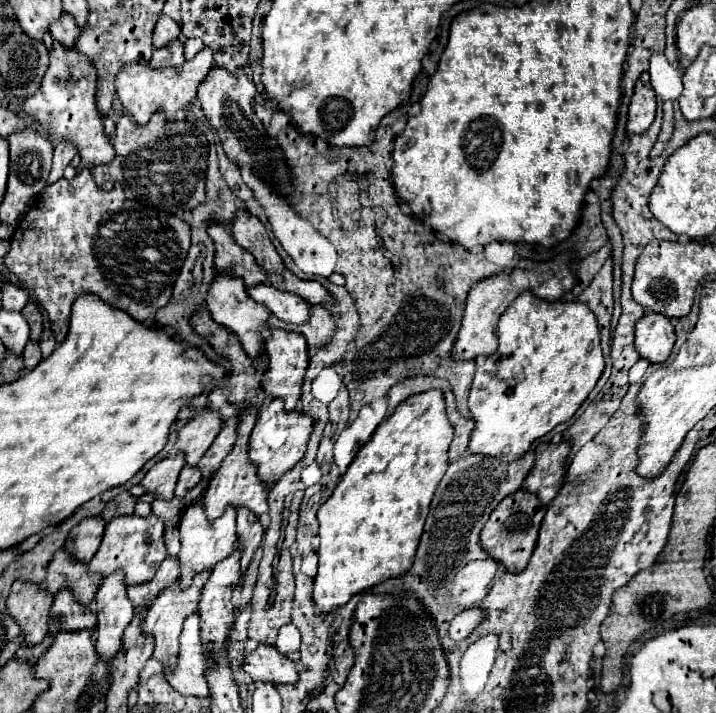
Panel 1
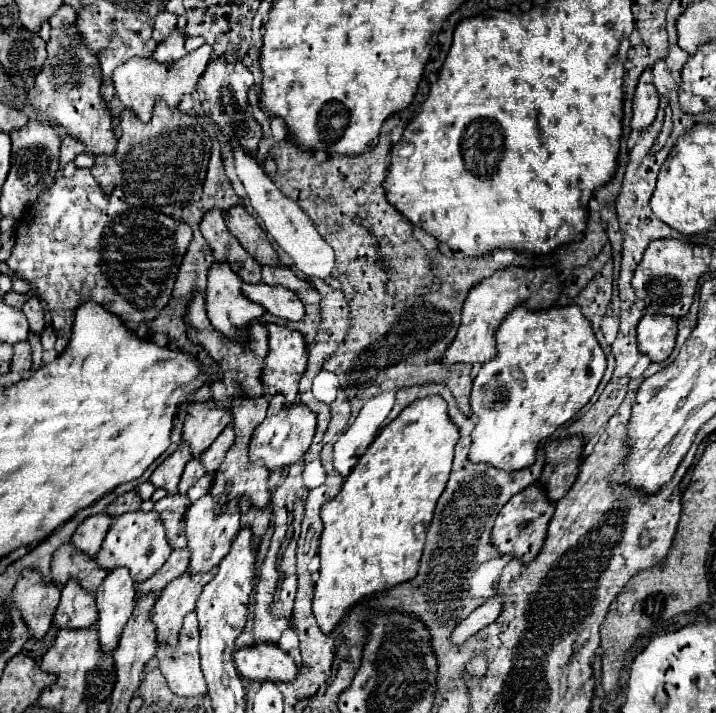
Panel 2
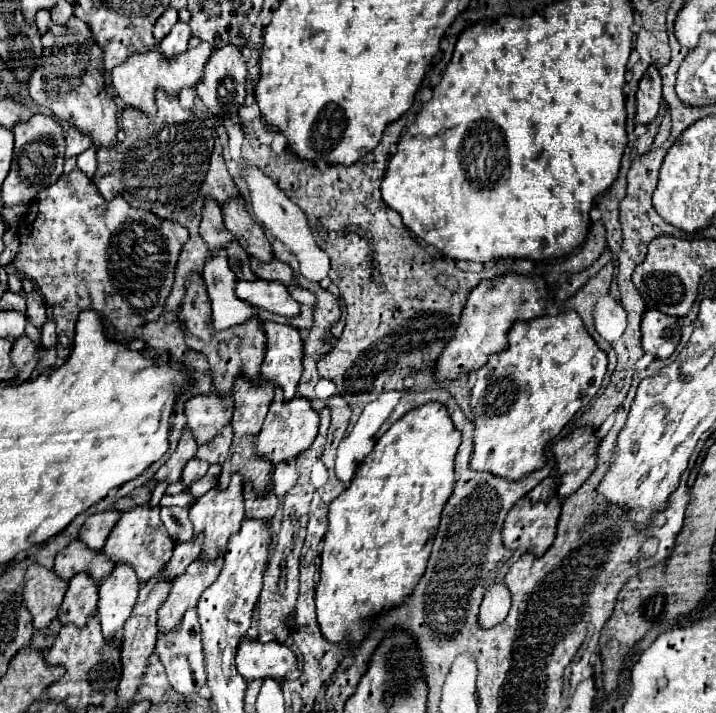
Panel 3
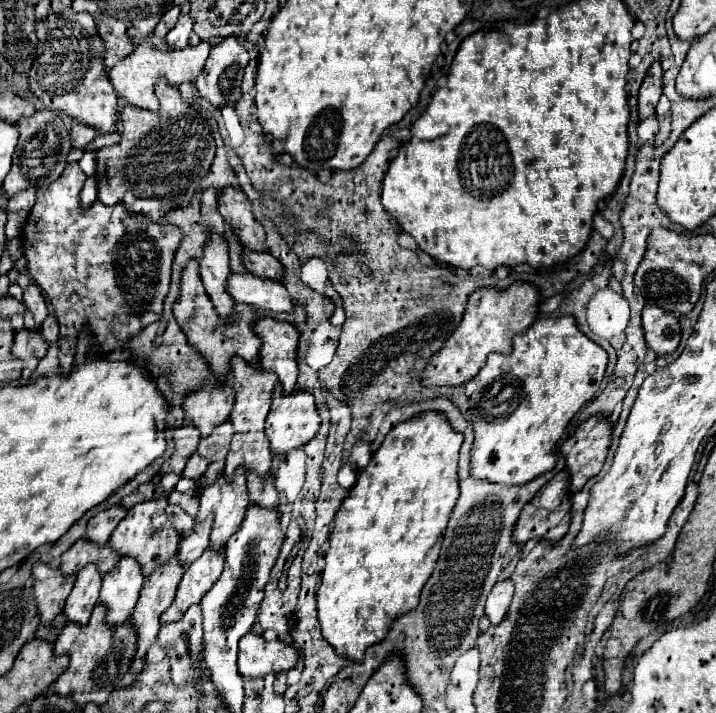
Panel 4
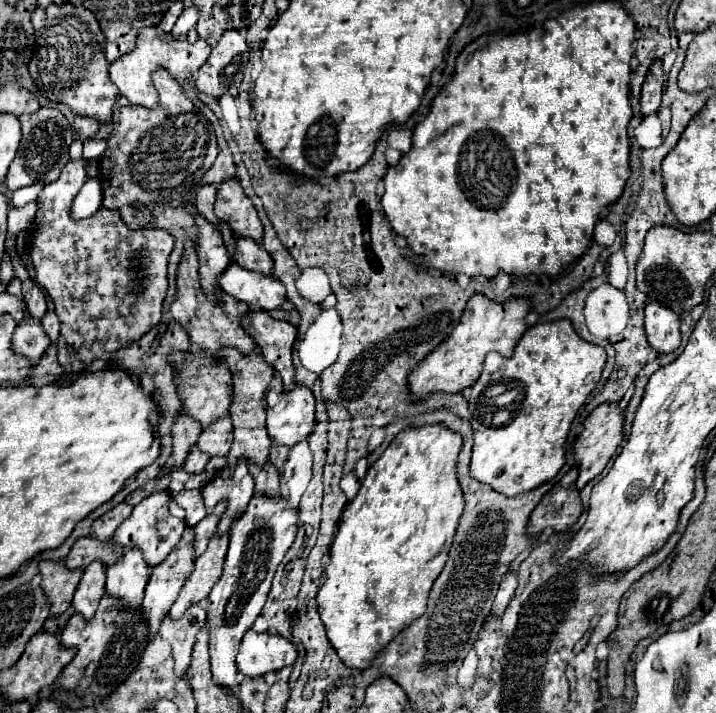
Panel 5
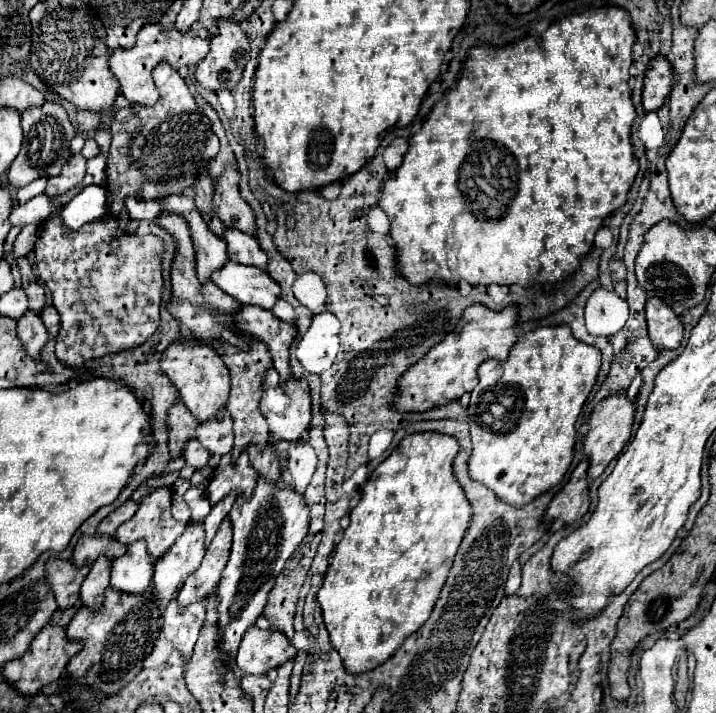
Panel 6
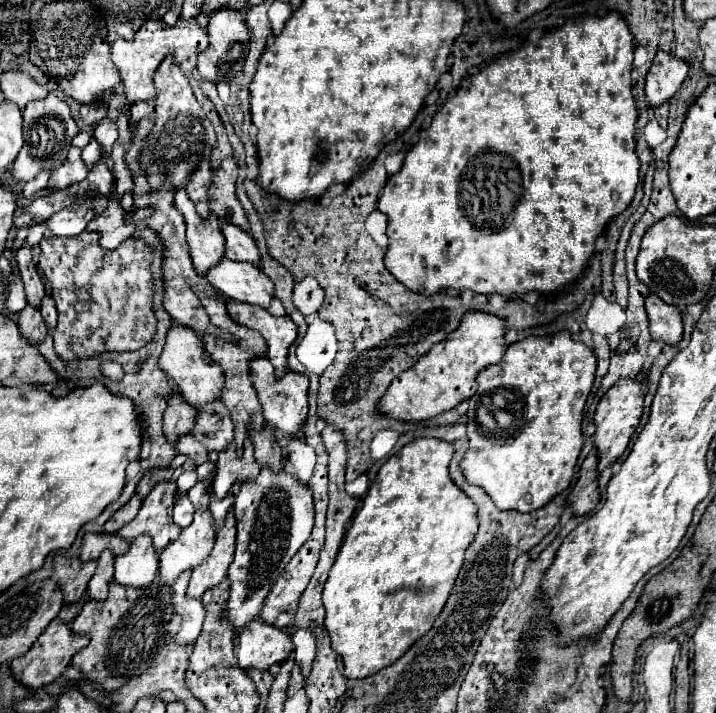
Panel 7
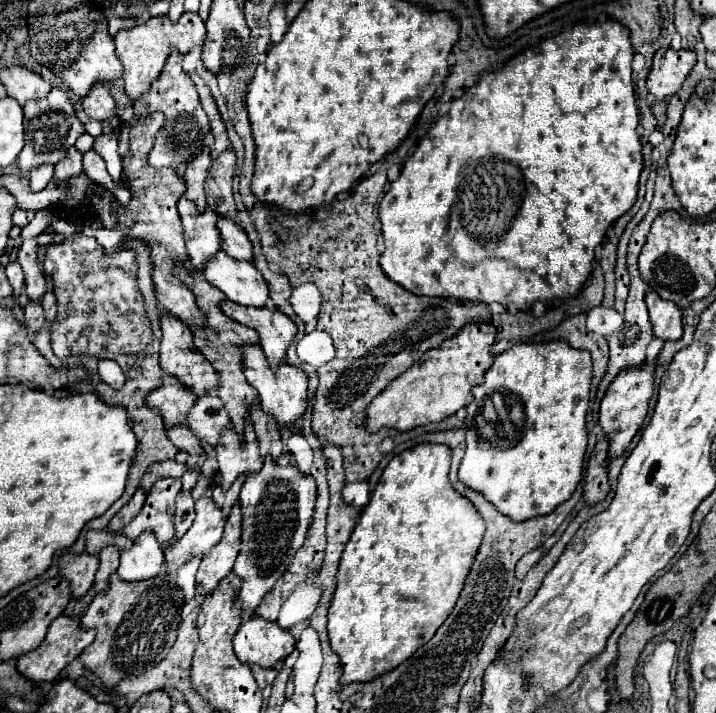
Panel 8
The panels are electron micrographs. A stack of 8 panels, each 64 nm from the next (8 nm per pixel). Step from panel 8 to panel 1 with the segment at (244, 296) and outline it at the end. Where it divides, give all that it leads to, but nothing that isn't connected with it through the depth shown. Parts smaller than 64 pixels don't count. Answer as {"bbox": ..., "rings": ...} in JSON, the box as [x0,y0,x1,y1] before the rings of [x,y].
{"bbox":[246,282,310,324],"rings":[[[266,282],[258,284],[258,286],[250,286],[246,290],[254,302],[264,304],[276,318],[280,318],[284,322],[302,324],[310,316],[310,304],[296,294],[278,290]]]}

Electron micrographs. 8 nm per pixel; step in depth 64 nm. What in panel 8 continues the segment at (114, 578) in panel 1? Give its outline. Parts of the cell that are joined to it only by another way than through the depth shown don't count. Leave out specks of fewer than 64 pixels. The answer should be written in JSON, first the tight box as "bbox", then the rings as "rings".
{"bbox":[118,532,164,582],"rings":[[[142,532],[130,550],[122,550],[118,576],[126,582],[140,582],[156,576],[164,564],[164,548],[160,548],[156,536]]]}

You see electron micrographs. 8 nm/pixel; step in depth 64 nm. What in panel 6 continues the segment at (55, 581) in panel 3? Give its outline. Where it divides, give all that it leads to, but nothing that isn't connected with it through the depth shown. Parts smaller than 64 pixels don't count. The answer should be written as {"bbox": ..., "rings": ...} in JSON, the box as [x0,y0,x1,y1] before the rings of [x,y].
{"bbox":[46,558,90,610],"rings":[[[52,558],[52,560],[48,560],[46,570],[48,570],[46,582],[50,584],[50,588],[56,596],[58,608],[60,610],[70,608],[78,600],[80,586],[82,586],[84,578],[88,576],[90,566],[74,566],[68,560]]]}

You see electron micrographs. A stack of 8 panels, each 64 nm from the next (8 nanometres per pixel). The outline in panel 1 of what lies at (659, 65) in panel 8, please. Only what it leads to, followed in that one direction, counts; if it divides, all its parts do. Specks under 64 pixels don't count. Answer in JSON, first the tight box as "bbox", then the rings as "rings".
{"bbox":[626,72,656,134],"rings":[[[644,72],[634,88],[634,96],[630,102],[630,112],[628,112],[628,124],[626,130],[634,134],[642,134],[650,128],[656,116],[656,94],[650,86],[650,76]]]}

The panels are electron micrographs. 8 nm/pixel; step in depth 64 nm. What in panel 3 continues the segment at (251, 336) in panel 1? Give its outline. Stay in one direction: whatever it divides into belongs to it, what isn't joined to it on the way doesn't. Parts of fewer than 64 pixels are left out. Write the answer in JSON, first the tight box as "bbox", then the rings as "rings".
{"bbox":[202,250,256,330],"rings":[[[226,250],[208,256],[202,278],[212,300],[212,322],[216,330],[238,326],[252,318],[252,314],[256,314],[256,308],[252,308],[248,302],[238,300],[234,294],[236,276],[228,266]]]}

